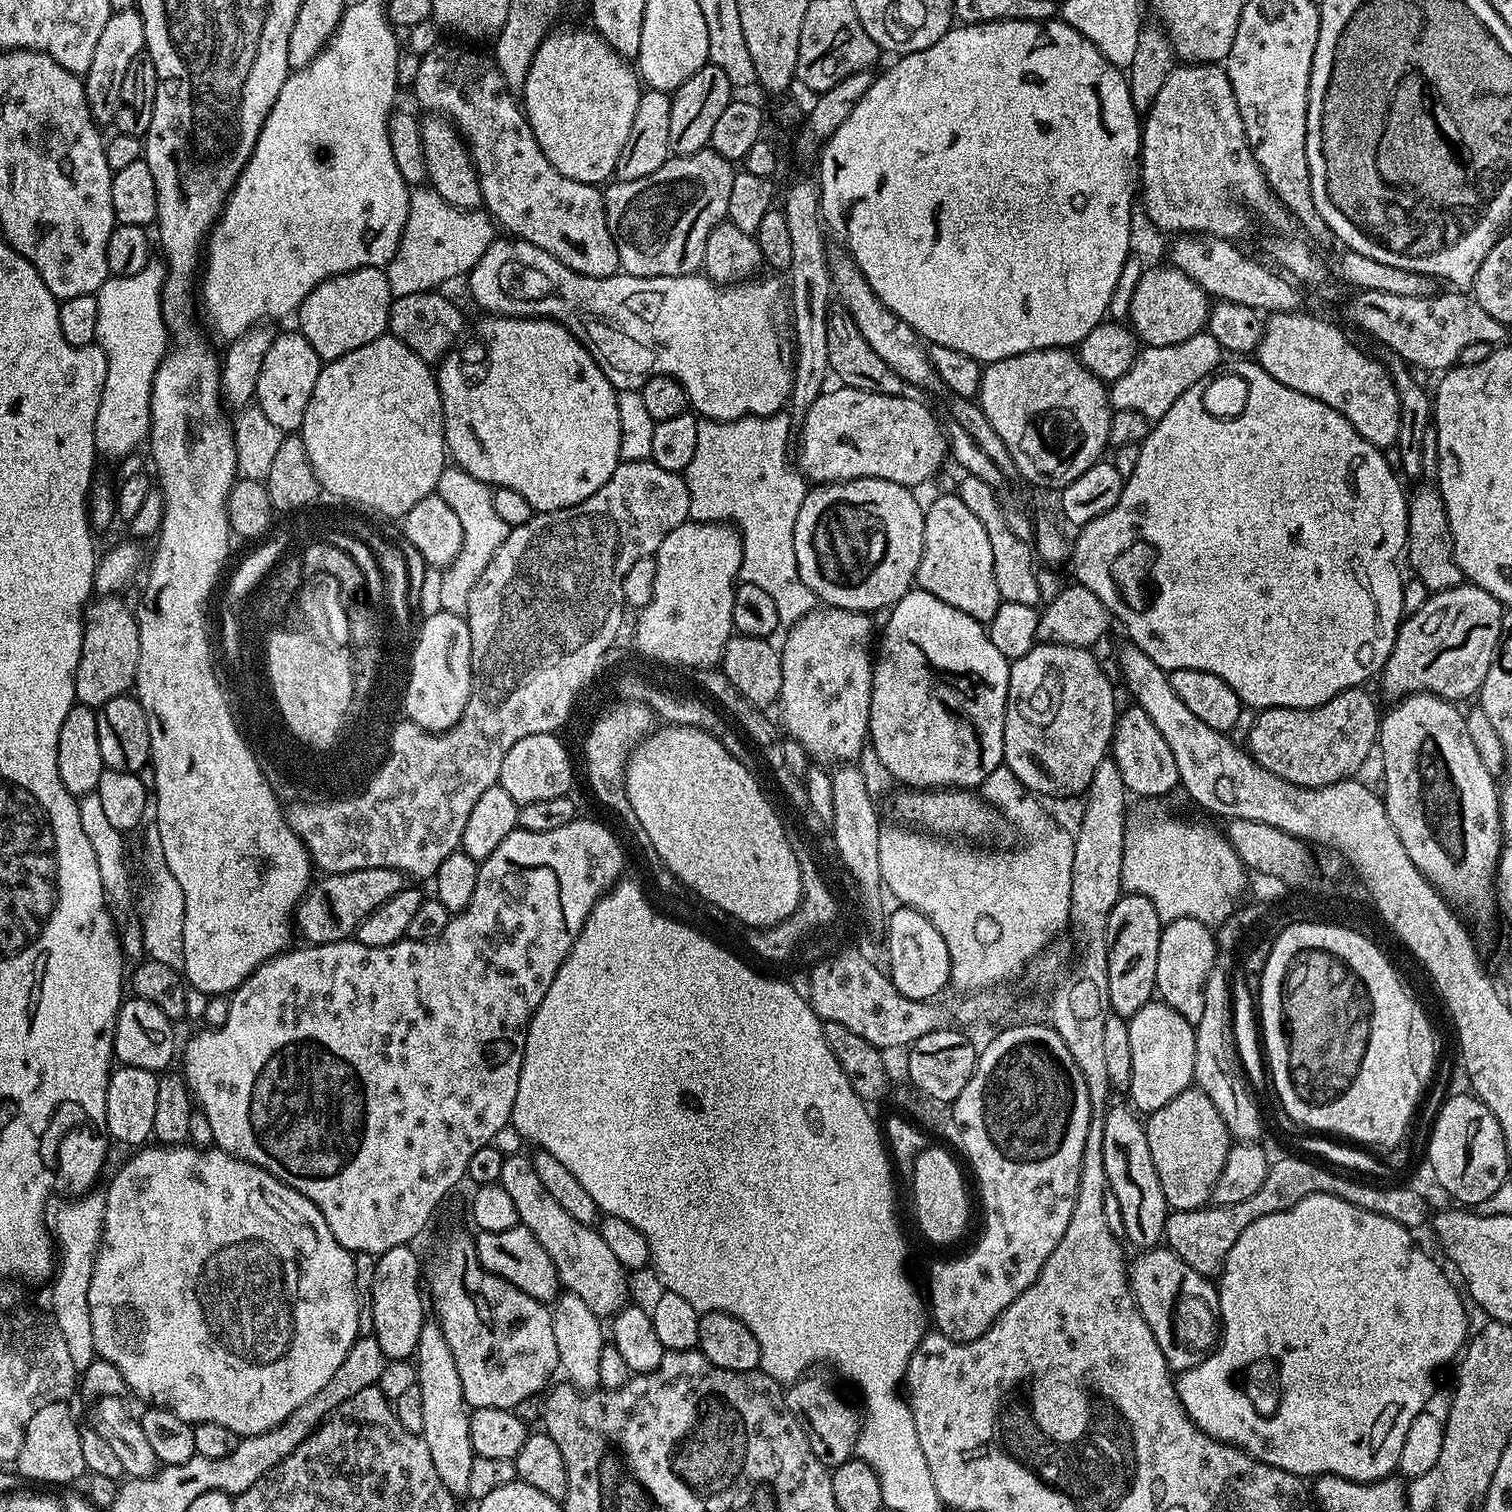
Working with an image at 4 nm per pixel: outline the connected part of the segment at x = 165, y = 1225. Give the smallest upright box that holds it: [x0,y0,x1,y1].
[88,1143,361,1438]

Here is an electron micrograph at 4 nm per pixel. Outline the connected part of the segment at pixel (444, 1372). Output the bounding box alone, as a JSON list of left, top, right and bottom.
[414,1319,476,1498]

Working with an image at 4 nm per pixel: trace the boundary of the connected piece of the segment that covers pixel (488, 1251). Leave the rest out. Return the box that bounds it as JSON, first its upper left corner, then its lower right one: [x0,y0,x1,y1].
[474,1223,561,1302]

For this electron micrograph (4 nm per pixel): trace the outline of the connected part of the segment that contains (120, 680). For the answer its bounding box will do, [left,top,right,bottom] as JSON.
[76,595,140,710]

